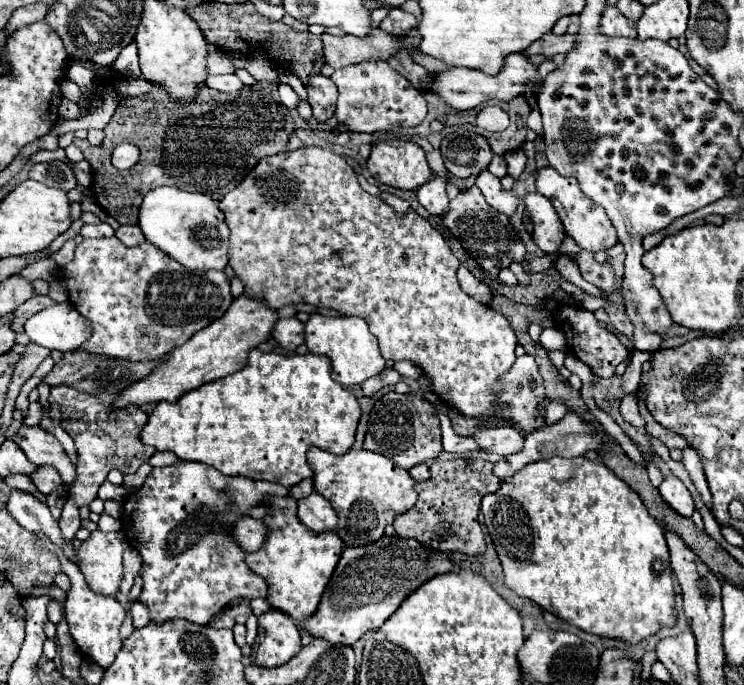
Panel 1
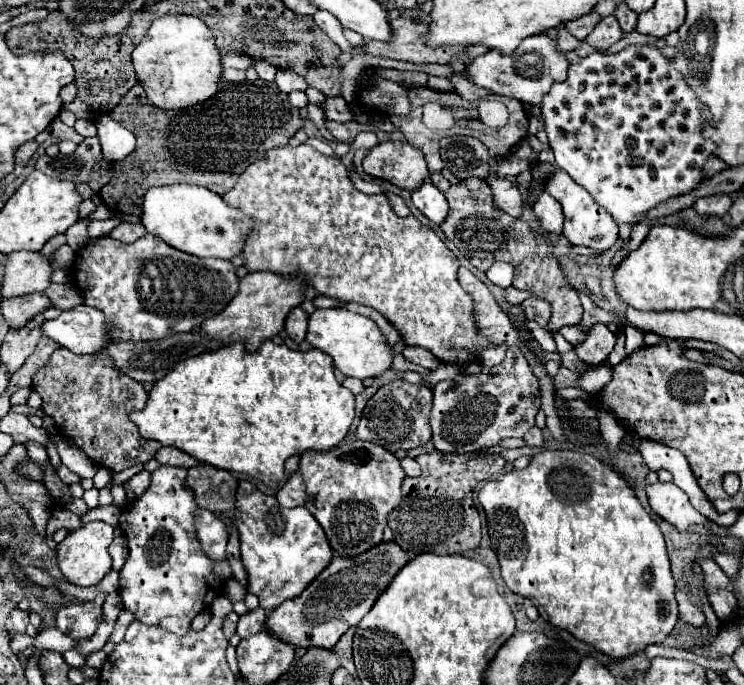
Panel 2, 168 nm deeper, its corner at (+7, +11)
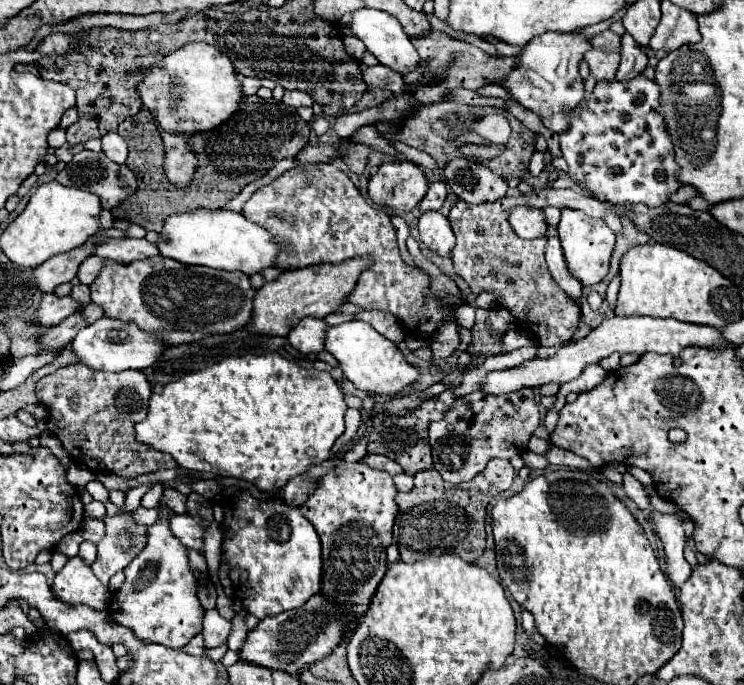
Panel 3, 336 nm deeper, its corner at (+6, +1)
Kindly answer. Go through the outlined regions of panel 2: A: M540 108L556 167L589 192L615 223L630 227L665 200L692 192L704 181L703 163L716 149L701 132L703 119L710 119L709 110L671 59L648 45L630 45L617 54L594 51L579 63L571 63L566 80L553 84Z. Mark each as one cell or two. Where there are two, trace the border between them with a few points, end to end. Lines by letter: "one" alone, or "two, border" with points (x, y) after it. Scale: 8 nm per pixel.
A: one

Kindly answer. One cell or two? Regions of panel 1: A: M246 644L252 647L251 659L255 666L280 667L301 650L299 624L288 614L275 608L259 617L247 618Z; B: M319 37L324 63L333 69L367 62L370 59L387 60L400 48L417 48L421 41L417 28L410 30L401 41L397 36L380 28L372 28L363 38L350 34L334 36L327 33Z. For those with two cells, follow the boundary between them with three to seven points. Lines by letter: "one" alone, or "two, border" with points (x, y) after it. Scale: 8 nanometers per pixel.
A: two, border (257, 617), (257, 633), (251, 645)
B: one

